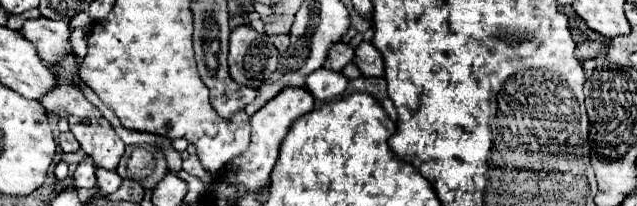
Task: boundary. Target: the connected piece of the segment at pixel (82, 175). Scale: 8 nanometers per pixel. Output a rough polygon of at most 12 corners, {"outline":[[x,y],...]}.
{"outline":[[85,155],[75,173],[75,187],[93,189],[95,163],[89,155]]}

